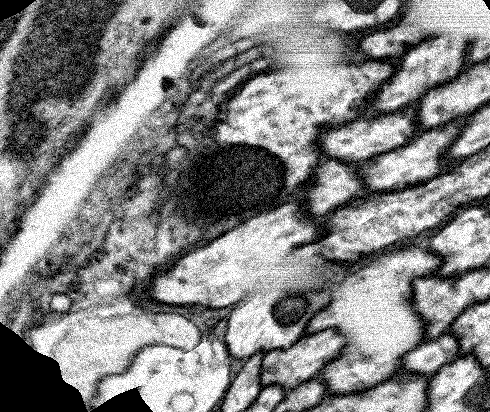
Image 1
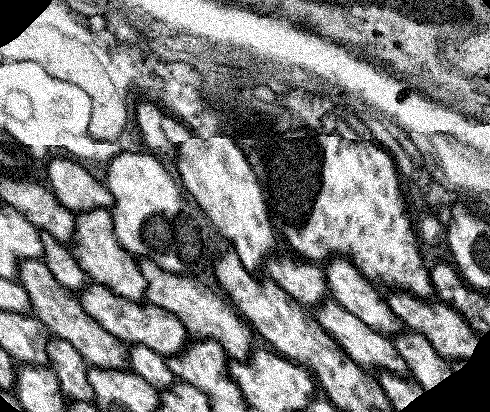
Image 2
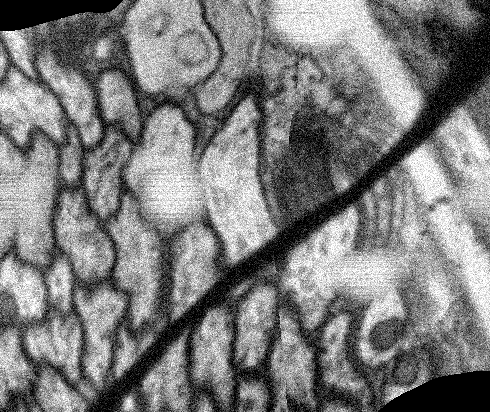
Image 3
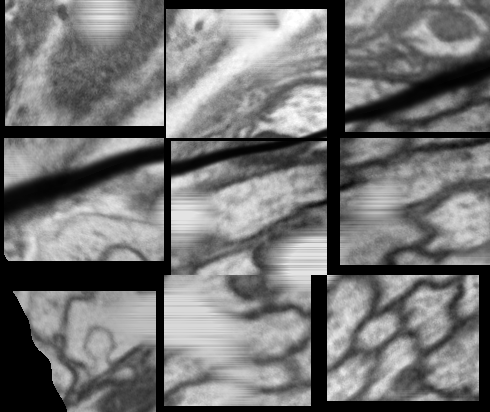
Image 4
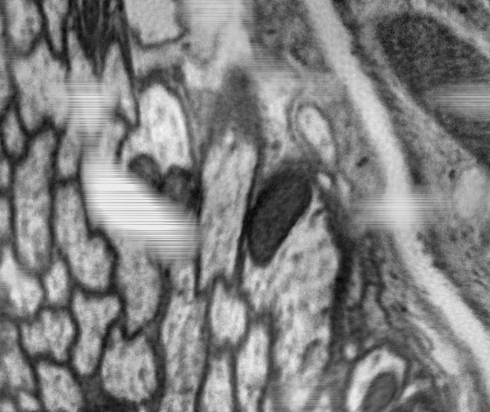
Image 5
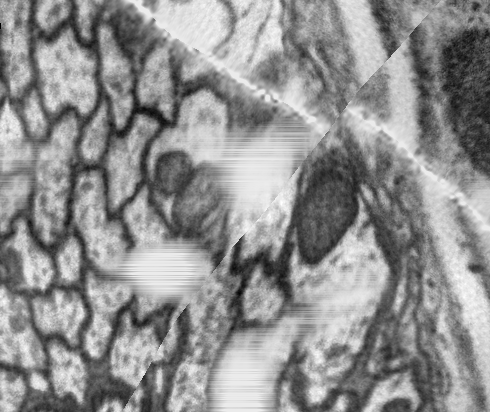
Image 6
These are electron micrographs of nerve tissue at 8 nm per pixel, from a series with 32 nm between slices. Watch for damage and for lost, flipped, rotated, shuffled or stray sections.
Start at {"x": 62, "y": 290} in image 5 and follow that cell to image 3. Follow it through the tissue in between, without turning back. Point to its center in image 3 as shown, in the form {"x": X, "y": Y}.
{"x": 60, "y": 279}

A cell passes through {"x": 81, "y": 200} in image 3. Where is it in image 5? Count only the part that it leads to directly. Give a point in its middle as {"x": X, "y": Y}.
{"x": 91, "y": 264}

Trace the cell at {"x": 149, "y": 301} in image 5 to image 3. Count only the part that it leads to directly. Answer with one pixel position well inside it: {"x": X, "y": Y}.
{"x": 137, "y": 264}

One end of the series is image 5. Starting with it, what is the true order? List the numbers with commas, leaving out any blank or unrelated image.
5, 6, 4, 2, 1, 3

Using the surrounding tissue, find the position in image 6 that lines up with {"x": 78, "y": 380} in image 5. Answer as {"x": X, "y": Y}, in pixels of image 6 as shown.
{"x": 88, "y": 366}

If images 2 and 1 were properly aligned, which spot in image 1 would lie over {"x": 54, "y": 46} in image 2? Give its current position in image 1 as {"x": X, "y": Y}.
{"x": 82, "y": 351}

